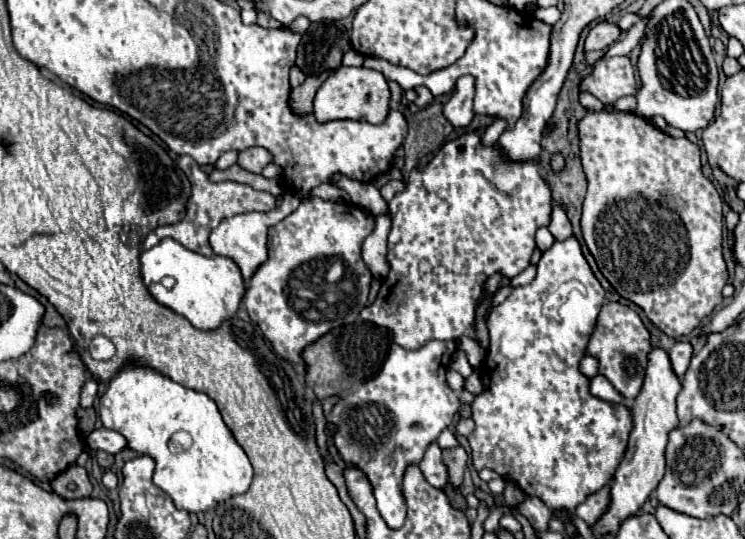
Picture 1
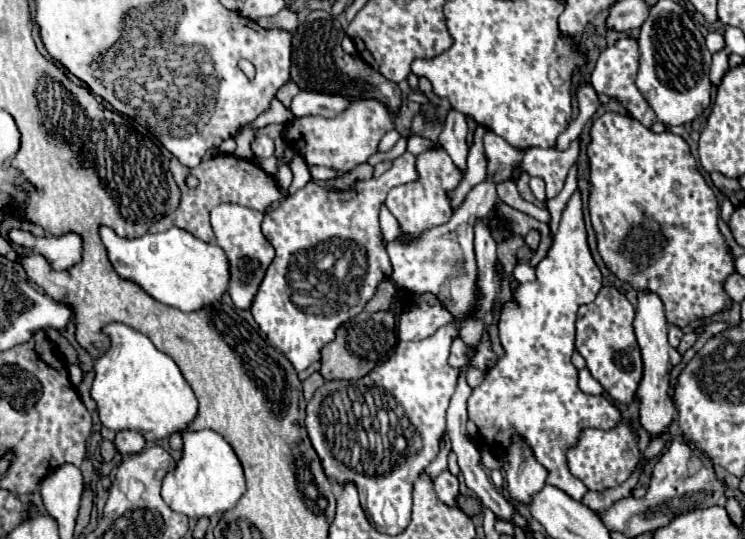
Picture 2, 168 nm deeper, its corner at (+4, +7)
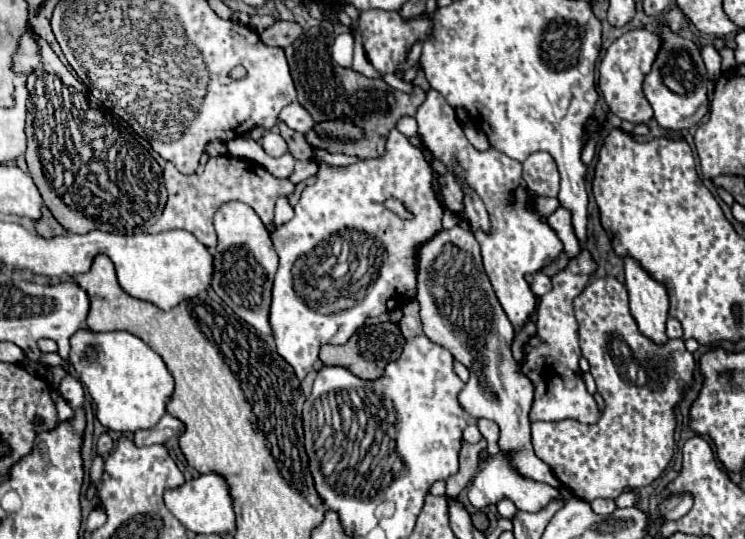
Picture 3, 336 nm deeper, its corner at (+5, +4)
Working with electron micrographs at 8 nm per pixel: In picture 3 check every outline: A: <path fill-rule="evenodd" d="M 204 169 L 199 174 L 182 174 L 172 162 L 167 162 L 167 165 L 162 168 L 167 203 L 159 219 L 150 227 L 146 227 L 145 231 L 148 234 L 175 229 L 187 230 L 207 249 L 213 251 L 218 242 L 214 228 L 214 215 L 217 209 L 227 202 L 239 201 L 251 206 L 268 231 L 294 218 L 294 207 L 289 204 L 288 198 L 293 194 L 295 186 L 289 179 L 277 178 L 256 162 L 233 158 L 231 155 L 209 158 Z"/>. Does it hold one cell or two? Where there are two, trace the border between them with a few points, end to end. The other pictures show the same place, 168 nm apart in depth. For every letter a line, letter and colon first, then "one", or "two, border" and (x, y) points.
A: two, border (287, 199), (281, 196), (275, 202), (272, 220), (274, 226)

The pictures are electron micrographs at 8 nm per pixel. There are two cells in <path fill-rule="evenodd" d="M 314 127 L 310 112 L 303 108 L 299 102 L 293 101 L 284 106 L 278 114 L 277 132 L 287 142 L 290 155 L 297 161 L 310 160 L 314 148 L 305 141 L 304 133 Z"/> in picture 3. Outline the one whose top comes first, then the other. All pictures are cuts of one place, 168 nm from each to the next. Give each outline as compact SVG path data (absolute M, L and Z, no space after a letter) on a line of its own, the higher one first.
M296 101L288 104L288 106L284 106L280 110L277 122L284 122L289 128L302 133L314 127L314 121L310 112L307 112L307 109L303 108Z
M277 122L276 130L281 133L282 138L287 142L290 155L297 161L312 158L314 148L305 141L304 133L289 128L284 122Z

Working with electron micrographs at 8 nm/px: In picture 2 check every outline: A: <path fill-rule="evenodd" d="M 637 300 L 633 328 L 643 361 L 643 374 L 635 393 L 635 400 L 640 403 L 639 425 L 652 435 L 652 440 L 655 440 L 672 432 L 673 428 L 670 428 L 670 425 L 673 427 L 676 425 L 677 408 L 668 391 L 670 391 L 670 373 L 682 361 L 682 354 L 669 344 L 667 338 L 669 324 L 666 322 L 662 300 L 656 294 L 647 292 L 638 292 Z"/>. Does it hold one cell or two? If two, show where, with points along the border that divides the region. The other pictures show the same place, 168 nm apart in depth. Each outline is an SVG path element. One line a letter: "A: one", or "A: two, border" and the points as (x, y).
A: one

